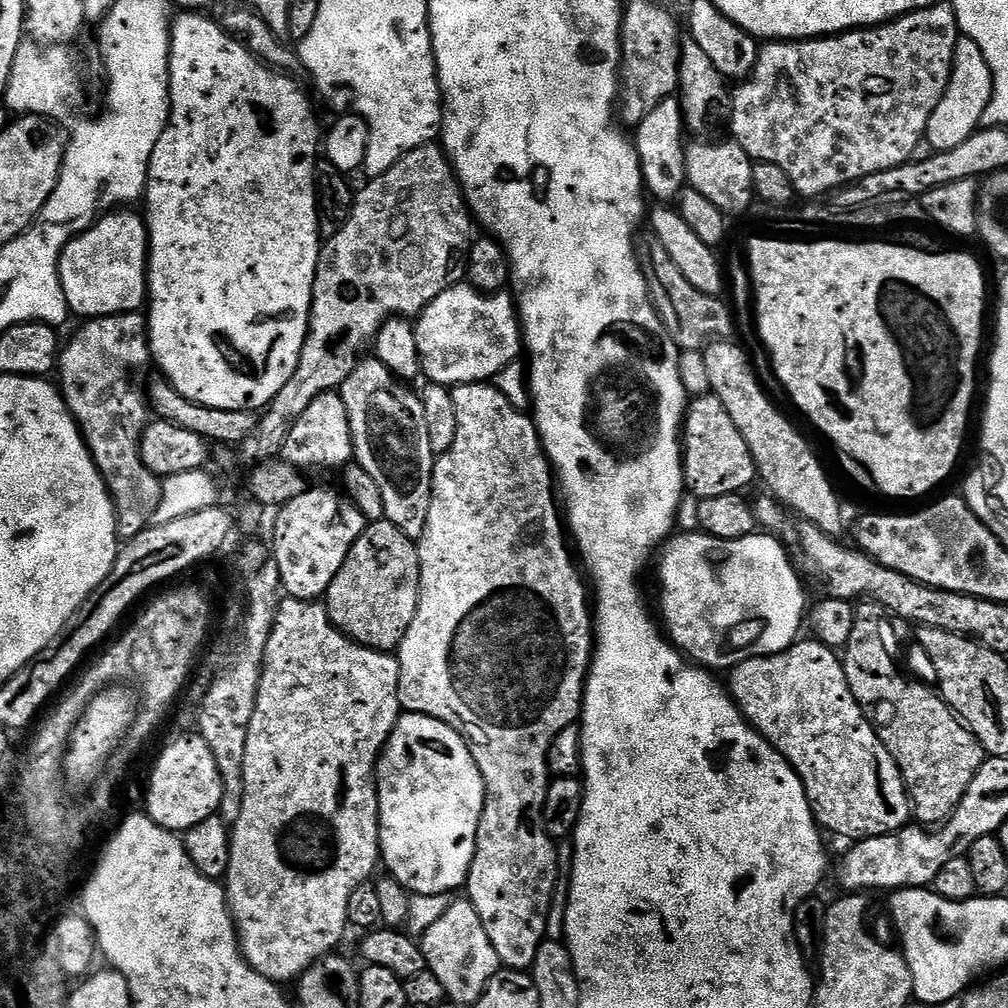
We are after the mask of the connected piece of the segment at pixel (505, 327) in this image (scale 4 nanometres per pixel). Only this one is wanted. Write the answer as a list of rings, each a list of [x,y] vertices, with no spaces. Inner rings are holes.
[[[461,282],[453,286],[450,290],[446,290],[442,294],[438,294],[438,298],[434,298],[434,302],[430,302],[430,306],[426,306],[424,311],[420,313],[415,321],[416,337],[418,338],[418,354],[420,355],[420,370],[425,381],[433,384],[447,384],[455,386],[458,384],[482,384],[491,381],[497,377],[504,368],[508,368],[511,364],[517,363],[519,352],[522,352],[522,329],[520,327],[520,317],[518,315],[518,305],[507,291],[495,294],[485,294],[479,292],[472,287],[471,283]]]

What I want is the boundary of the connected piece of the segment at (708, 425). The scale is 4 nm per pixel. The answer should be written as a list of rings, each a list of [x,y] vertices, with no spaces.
[[[711,394],[695,397],[684,413],[682,459],[687,491],[699,501],[718,498],[721,494],[747,493],[747,488],[758,480],[754,454],[750,454],[742,430],[738,430],[734,418],[726,414],[726,406]]]

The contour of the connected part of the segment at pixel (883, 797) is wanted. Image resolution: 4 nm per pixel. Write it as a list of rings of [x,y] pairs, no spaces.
[[[815,638],[807,639],[801,639],[788,647],[786,651],[779,652],[773,656],[751,656],[746,662],[737,664],[730,672],[730,676],[732,676],[732,684],[730,683],[732,699],[736,701],[736,705],[740,708],[740,713],[744,715],[744,719],[761,736],[765,736],[787,758],[794,771],[800,775],[806,790],[806,798],[810,802],[813,814],[816,816],[816,823],[820,825],[825,833],[837,832],[840,836],[849,836],[849,841],[855,842],[863,840],[865,836],[881,836],[882,834],[897,832],[900,828],[909,827],[913,814],[912,799],[908,796],[908,787],[904,785],[904,779],[890,754],[890,750],[886,750],[886,746],[878,738],[878,734],[872,726],[871,719],[865,716],[864,711],[860,709],[860,703],[854,698],[854,694],[846,682],[846,674],[844,673],[841,657],[833,649],[821,644],[819,640]]]

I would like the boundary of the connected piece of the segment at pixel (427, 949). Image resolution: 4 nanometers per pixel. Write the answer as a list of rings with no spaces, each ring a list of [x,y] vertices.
[[[467,898],[453,899],[450,910],[446,910],[430,930],[423,932],[418,943],[428,963],[427,971],[442,982],[445,997],[456,1004],[475,1006],[488,991],[490,978],[502,968],[494,946],[490,946],[490,938],[486,938],[486,926],[482,926],[478,910],[474,910],[472,901]]]

